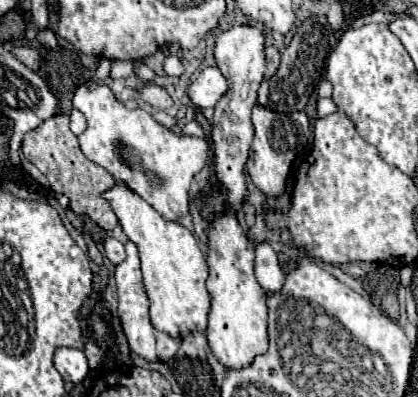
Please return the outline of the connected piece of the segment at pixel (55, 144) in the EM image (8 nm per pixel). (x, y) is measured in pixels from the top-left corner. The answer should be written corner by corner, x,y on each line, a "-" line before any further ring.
59,113
51,119
47,119
41,127
29,131
23,137
23,153
25,157
49,179
53,191
61,191
69,197
71,209
77,215
89,215
99,227
113,229
117,225
117,217
111,209
111,205
101,197
105,189
115,185
115,179
107,169
87,159
77,143
77,135
69,129
69,115

